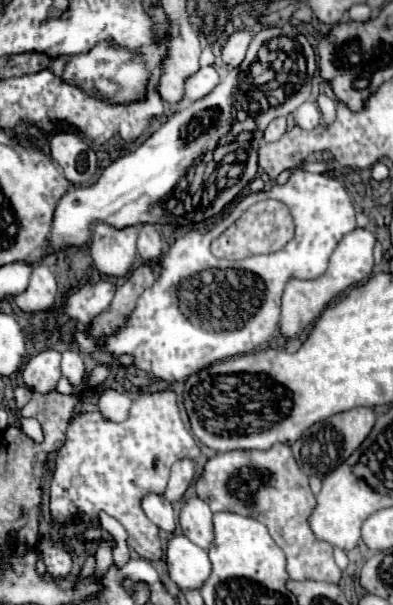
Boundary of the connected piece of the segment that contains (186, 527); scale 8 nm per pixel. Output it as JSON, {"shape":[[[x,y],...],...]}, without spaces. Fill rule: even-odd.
{"shape":[[[190,498],[184,502],[180,512],[180,528],[186,538],[190,538],[196,546],[208,550],[214,540],[212,526],[212,510],[200,498]]]}

